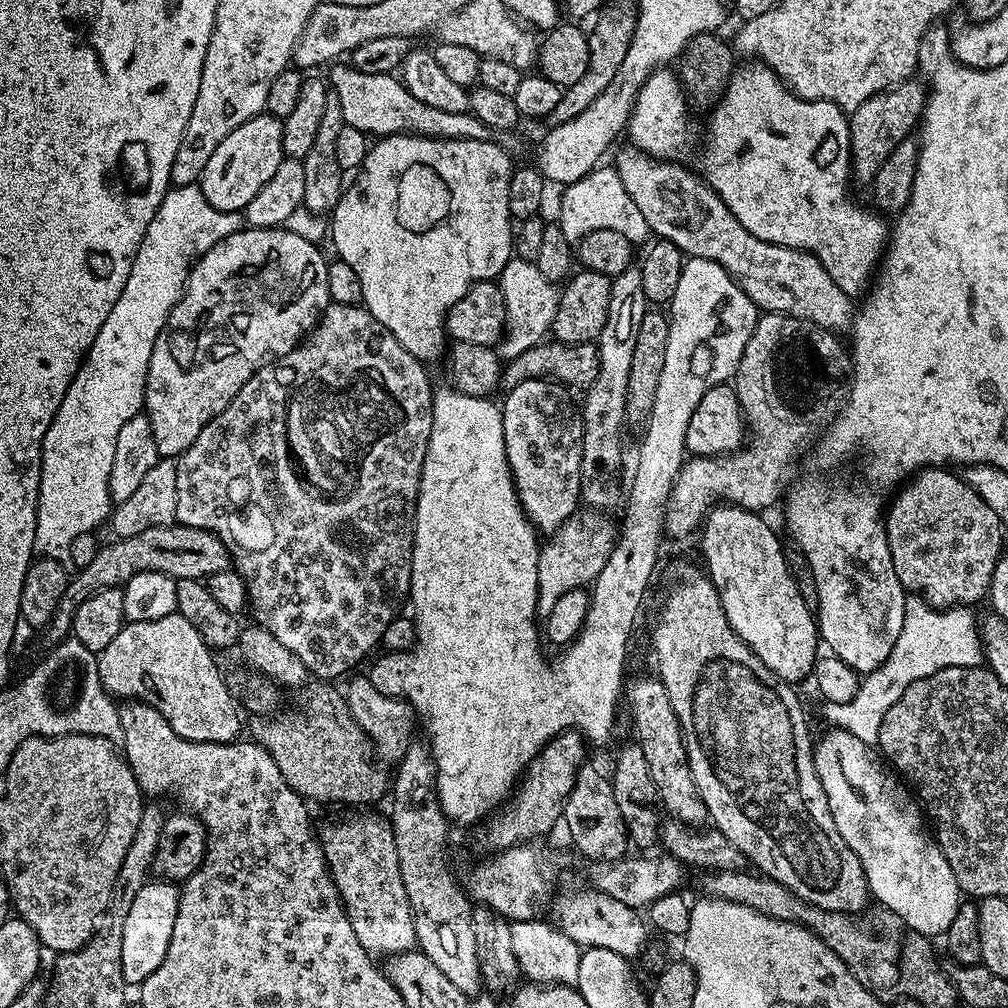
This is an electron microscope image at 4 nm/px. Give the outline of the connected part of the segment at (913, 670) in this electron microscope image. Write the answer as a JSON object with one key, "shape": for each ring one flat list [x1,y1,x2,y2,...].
{"shape":[[909,595,904,601,902,634,898,634,898,642,894,642,894,650,890,650,890,658,886,658,882,666,878,666,873,672,863,677,858,694,854,694,850,702,823,705,824,716,829,720,829,725,832,728,840,728,843,732,854,734,854,738,862,738,862,742,866,742,869,746,875,745,880,739,882,718,886,718,886,712,890,710,890,706,894,706,898,698,902,698,902,694,914,682,950,666,977,667,984,660,984,645,980,643,978,620,977,617,972,617,972,612,973,609,968,606,943,610,932,608,921,596]]}

